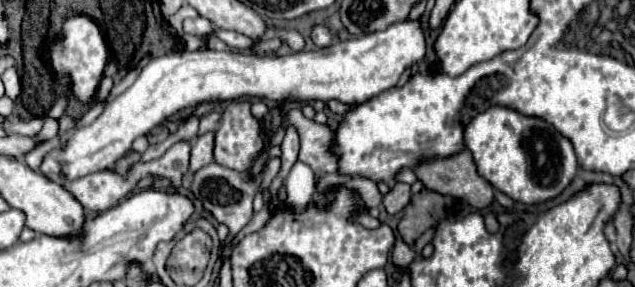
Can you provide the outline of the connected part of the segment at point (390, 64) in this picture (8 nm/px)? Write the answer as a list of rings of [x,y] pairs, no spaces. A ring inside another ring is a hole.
[[[419,21],[393,23],[385,31],[369,33],[359,39],[337,41],[317,51],[291,55],[257,55],[241,51],[175,51],[153,57],[143,67],[135,83],[115,97],[105,111],[87,127],[71,133],[63,149],[53,149],[41,163],[41,171],[51,177],[65,175],[79,179],[89,173],[113,167],[115,161],[131,151],[131,143],[147,135],[155,125],[167,121],[181,109],[201,103],[235,101],[259,97],[265,101],[331,101],[363,103],[399,83],[405,69],[425,57],[425,37]]]

